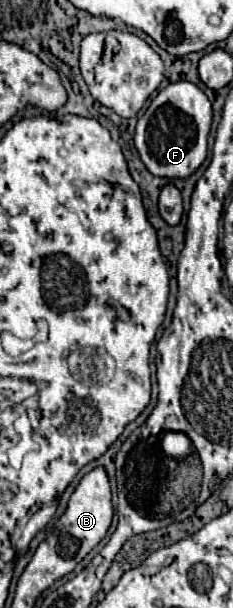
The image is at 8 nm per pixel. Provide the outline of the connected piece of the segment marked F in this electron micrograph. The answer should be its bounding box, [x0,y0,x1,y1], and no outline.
[134,81,212,179]

